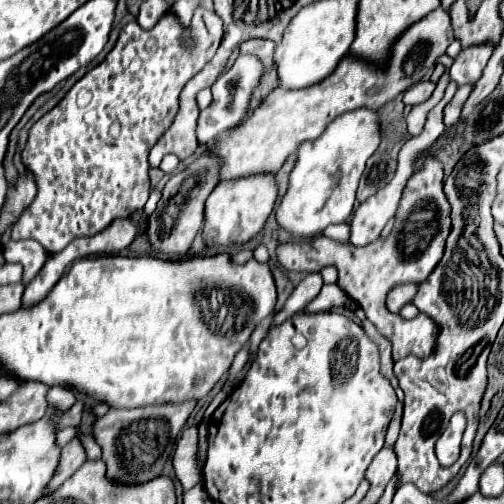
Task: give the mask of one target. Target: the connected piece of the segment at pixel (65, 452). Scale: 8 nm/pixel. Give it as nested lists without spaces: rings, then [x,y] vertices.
[[[77,438],[71,440],[71,442],[61,450],[61,460],[59,460],[57,472],[55,472],[55,476],[51,478],[51,482],[47,484],[47,488],[43,490],[43,496],[53,494],[85,460],[87,460],[87,456],[85,456],[85,450],[83,450],[81,442],[79,442]]]

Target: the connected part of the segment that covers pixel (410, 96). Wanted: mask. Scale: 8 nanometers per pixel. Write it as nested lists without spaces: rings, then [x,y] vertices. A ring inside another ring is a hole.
[[[429,80],[419,82],[419,84],[411,86],[411,88],[405,92],[403,102],[405,102],[405,106],[417,106],[417,104],[421,104],[421,102],[429,100],[429,96],[433,94],[433,90],[435,90],[433,82],[429,82]]]

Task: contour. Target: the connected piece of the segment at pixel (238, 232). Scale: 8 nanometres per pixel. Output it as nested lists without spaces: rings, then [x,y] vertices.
[[[251,174],[249,178],[235,178],[227,182],[219,182],[215,190],[209,194],[205,204],[205,226],[203,226],[203,240],[231,246],[231,244],[245,244],[249,242],[259,230],[265,226],[267,218],[271,216],[277,200],[277,180],[275,174]]]

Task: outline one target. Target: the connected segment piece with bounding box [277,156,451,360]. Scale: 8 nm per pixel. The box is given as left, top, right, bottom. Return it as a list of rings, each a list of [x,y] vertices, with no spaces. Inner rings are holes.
[[[429,156],[421,170],[413,174],[407,182],[399,208],[395,212],[395,226],[385,240],[377,240],[363,248],[353,248],[351,244],[341,244],[337,240],[315,236],[299,242],[281,242],[277,246],[277,260],[285,270],[291,272],[320,272],[323,266],[332,265],[339,270],[339,288],[355,300],[367,320],[371,320],[377,330],[391,340],[393,344],[393,360],[401,360],[401,356],[429,356],[439,328],[429,316],[417,316],[415,320],[403,320],[397,314],[391,314],[385,306],[385,298],[389,290],[397,284],[412,282],[419,284],[435,269],[445,248],[445,238],[451,230],[449,220],[449,202],[443,194],[443,164]]]

